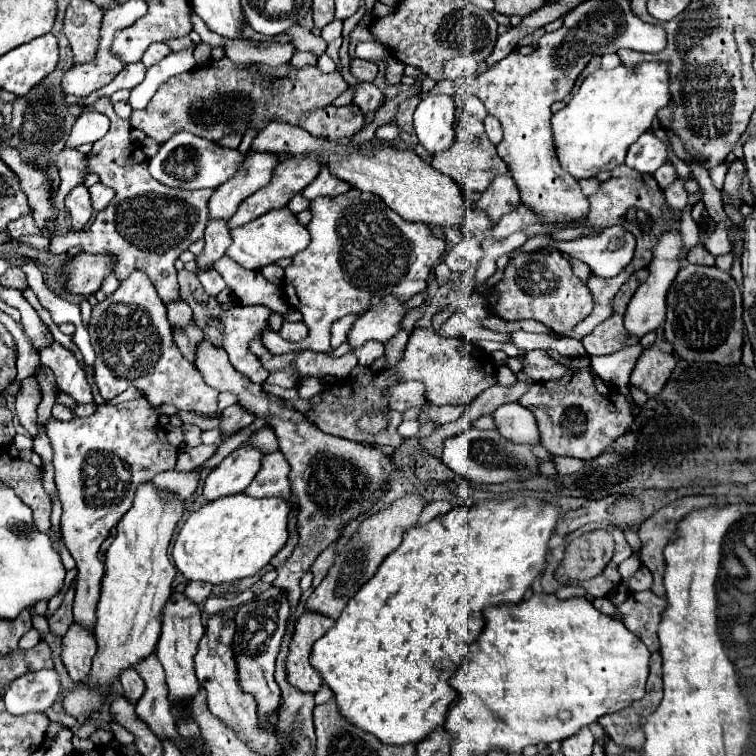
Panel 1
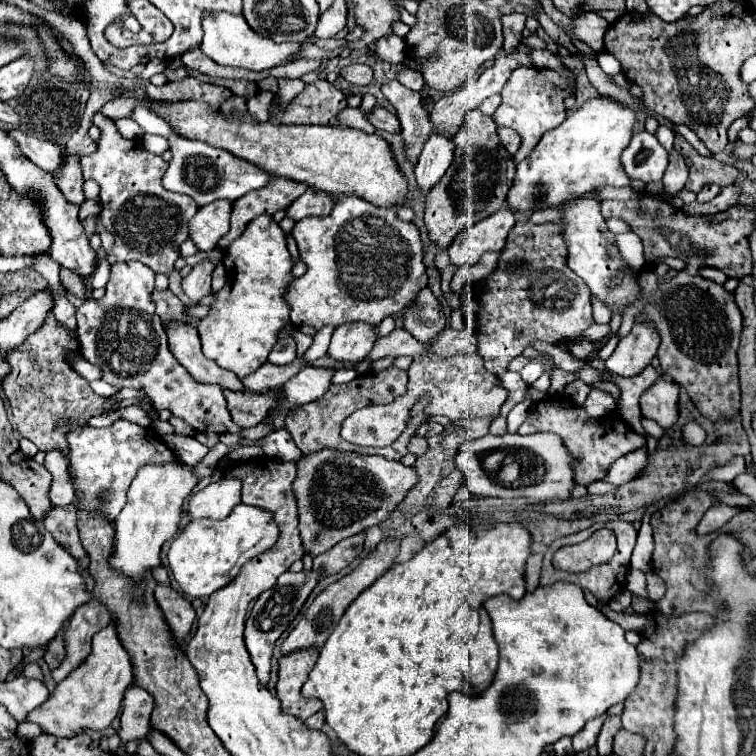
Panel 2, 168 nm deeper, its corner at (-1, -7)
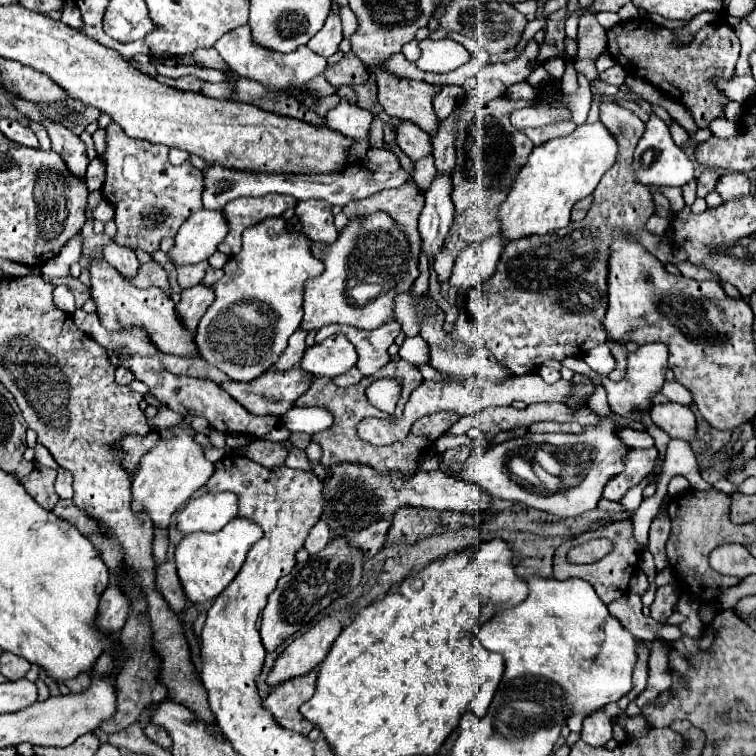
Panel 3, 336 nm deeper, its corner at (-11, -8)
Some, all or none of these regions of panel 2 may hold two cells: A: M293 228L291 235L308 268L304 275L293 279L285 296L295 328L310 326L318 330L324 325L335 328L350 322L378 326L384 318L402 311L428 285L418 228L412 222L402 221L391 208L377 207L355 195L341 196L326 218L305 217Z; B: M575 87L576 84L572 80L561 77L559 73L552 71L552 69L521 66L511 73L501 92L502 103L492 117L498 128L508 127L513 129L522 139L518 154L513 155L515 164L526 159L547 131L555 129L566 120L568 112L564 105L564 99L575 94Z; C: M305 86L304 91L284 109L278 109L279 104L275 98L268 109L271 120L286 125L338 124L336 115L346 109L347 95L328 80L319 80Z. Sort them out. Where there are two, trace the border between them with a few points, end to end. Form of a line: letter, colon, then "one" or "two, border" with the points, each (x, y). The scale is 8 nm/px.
A: one
B: one
C: one

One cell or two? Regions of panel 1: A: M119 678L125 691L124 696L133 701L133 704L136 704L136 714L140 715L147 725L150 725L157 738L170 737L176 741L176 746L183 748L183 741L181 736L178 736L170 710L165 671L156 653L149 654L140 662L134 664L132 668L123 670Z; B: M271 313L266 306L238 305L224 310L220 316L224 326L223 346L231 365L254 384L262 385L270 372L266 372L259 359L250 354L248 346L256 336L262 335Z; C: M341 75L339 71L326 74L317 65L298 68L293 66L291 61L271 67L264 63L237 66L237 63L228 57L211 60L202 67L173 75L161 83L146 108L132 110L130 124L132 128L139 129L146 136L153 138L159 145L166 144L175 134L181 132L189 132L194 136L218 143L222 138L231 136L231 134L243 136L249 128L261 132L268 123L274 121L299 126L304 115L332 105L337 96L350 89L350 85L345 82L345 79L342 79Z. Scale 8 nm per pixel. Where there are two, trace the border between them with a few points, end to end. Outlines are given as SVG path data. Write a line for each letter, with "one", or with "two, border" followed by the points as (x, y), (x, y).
A: two, border (133, 667), (144, 683), (144, 689), (136, 703)
B: one
C: one

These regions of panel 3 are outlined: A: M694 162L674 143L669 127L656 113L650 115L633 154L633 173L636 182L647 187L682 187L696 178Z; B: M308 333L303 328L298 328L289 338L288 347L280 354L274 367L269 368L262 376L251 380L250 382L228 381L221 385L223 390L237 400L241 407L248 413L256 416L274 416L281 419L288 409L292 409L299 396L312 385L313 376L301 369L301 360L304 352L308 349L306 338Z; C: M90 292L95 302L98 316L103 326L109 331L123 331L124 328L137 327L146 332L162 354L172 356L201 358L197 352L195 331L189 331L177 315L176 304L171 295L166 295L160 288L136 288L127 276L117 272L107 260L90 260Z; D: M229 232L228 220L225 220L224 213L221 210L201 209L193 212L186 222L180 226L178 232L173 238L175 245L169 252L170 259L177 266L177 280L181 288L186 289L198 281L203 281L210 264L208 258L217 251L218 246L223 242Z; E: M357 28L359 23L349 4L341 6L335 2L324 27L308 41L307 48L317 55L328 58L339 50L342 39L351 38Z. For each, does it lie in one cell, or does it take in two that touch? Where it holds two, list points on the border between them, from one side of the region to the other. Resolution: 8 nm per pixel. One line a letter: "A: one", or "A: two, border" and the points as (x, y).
A: one
B: two, border (299, 366), (291, 367), (284, 371), (273, 367)
C: one
D: two, border (206, 261), (182, 264), (177, 267)
E: two, border (341, 6), (338, 15), (344, 37)

